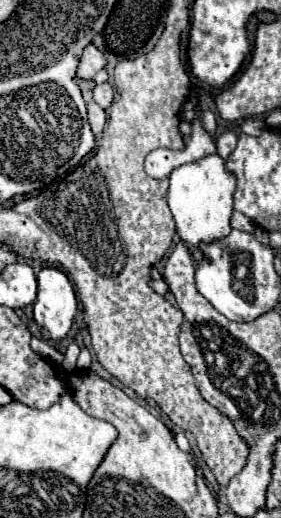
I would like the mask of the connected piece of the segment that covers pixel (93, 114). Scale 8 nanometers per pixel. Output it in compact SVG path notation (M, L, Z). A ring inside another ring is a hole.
M94 101L88 103L88 119L90 119L90 125L92 125L94 135L100 137L100 135L102 135L102 129L104 129L104 123L106 123L106 113L104 113L104 109L102 109L98 103L94 103Z

